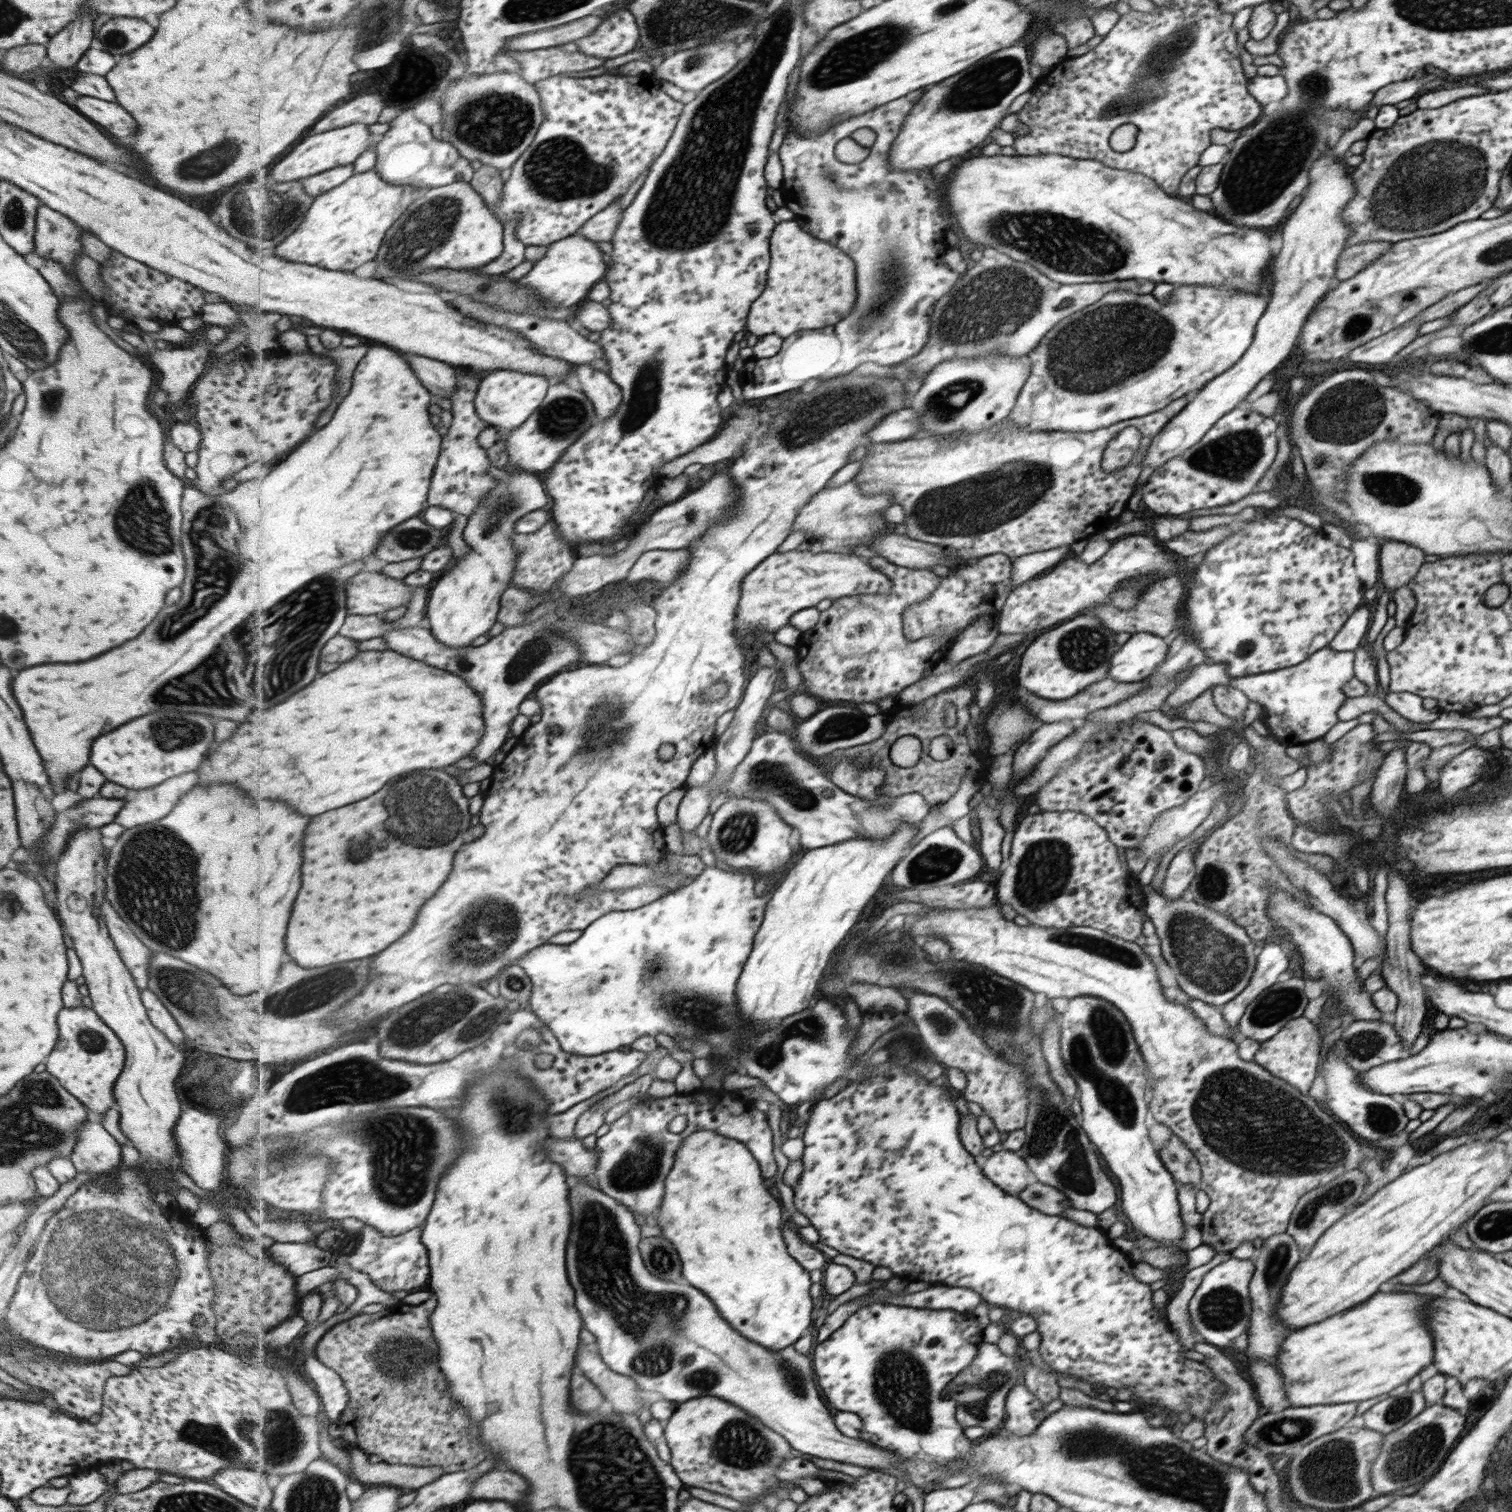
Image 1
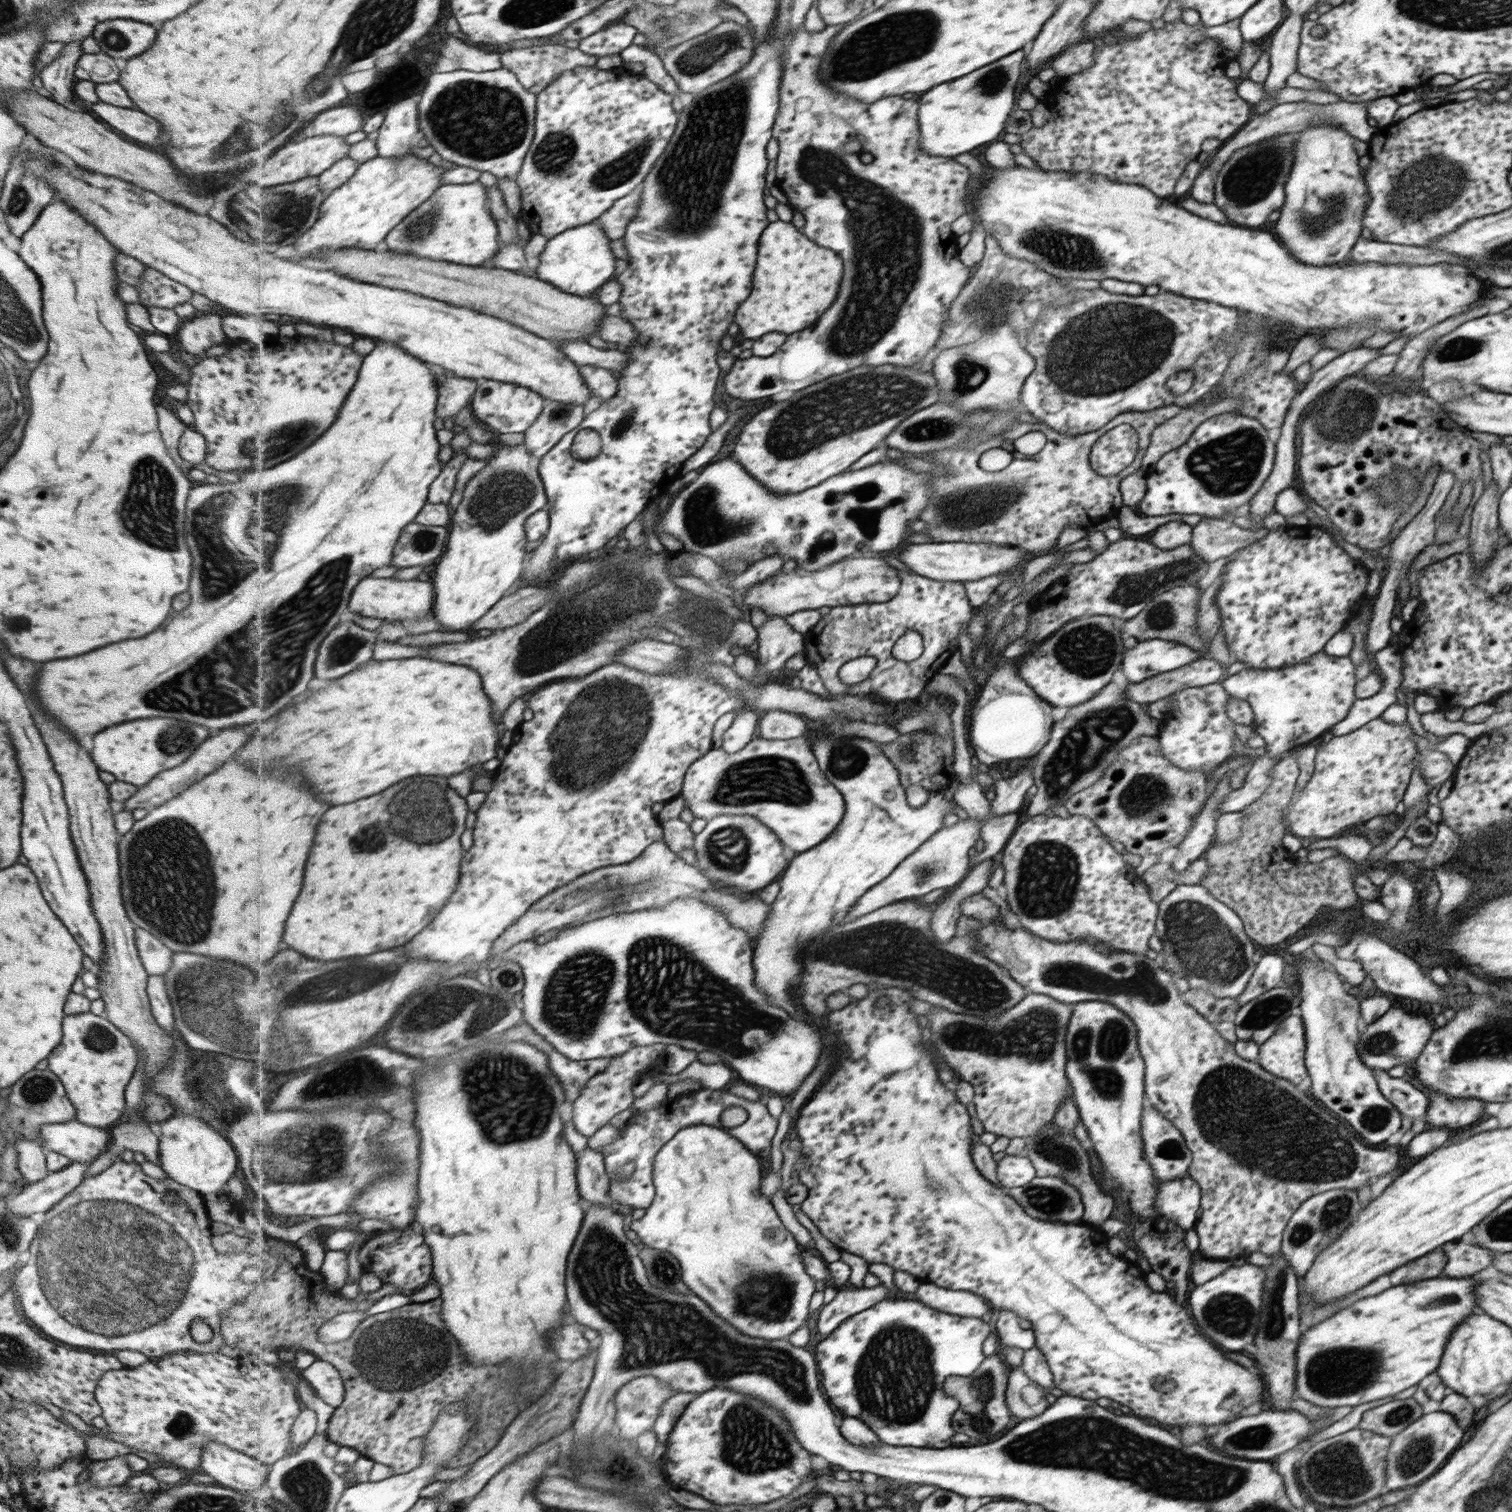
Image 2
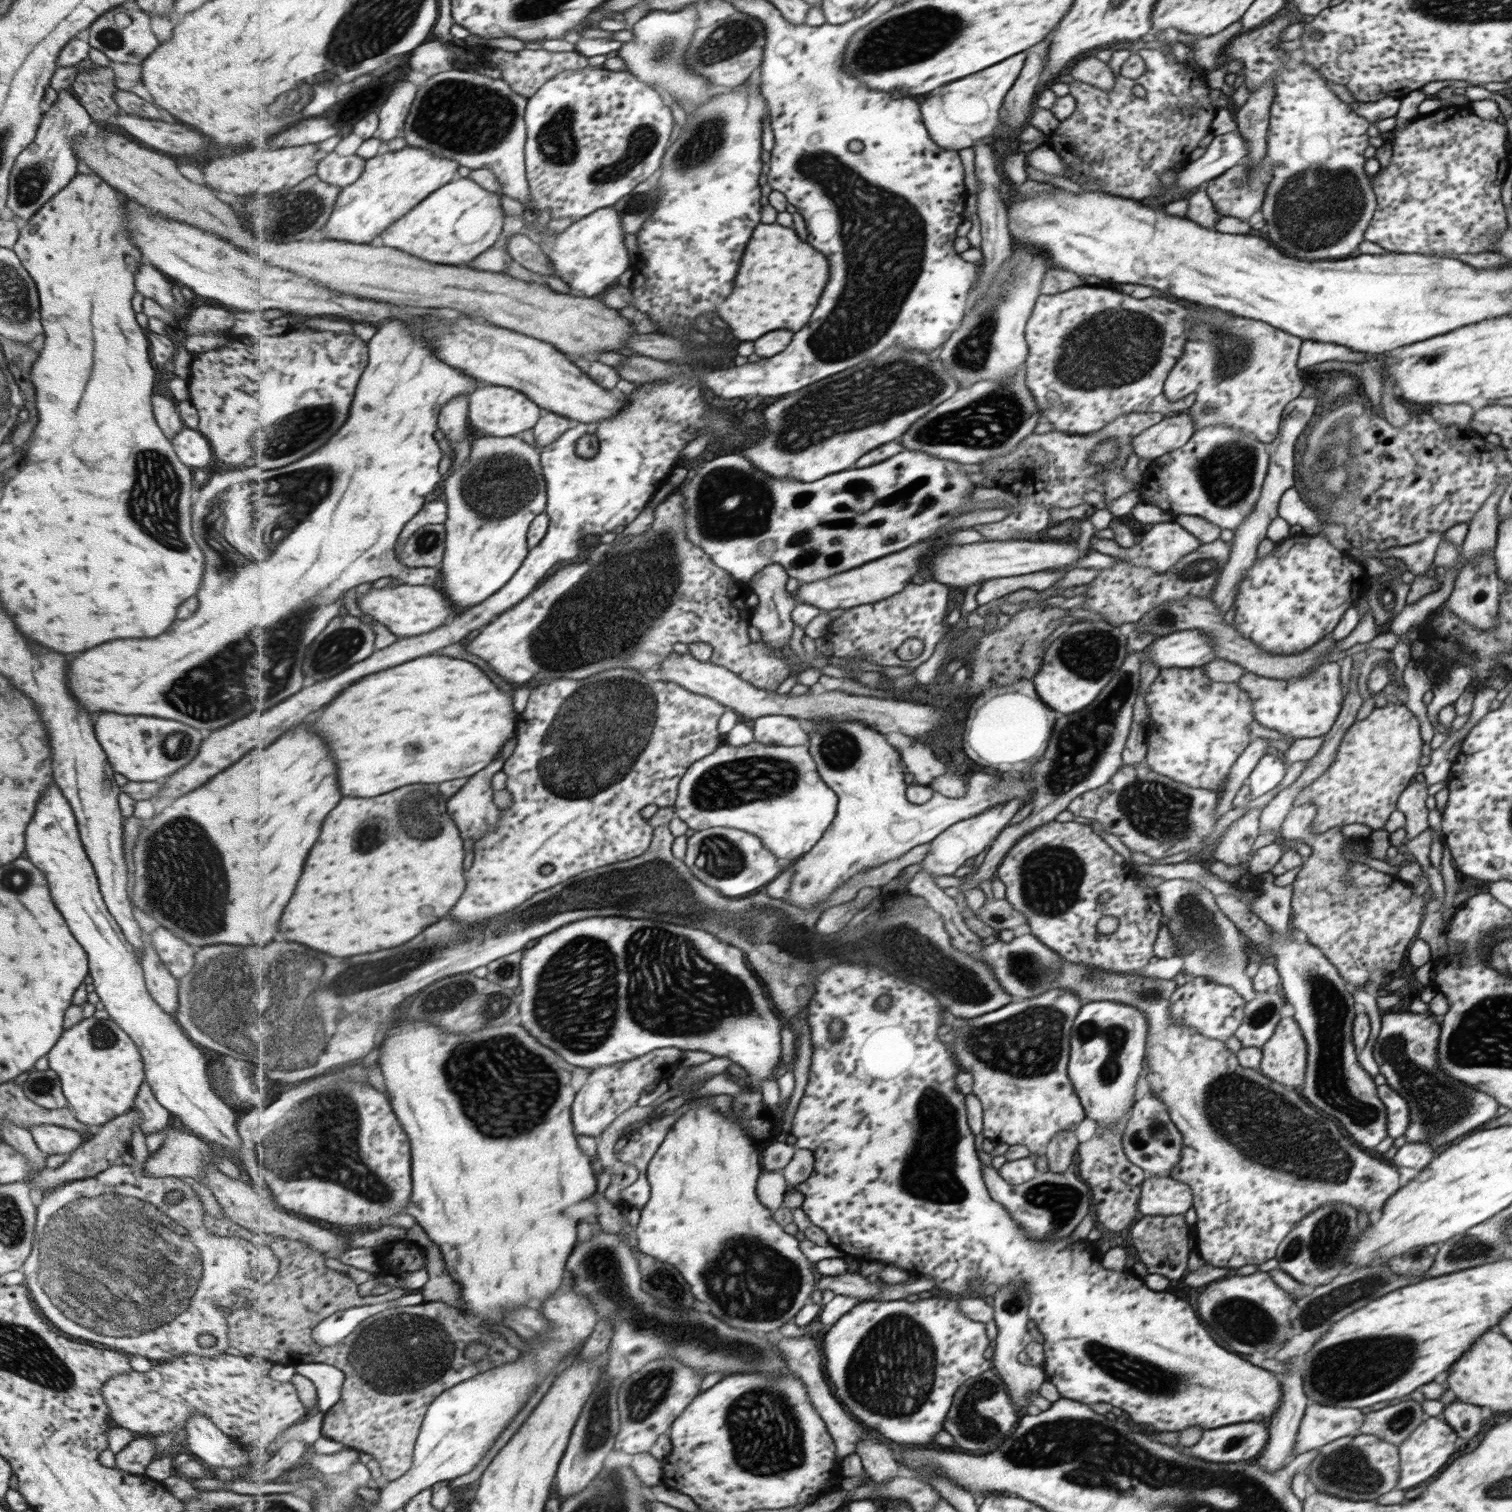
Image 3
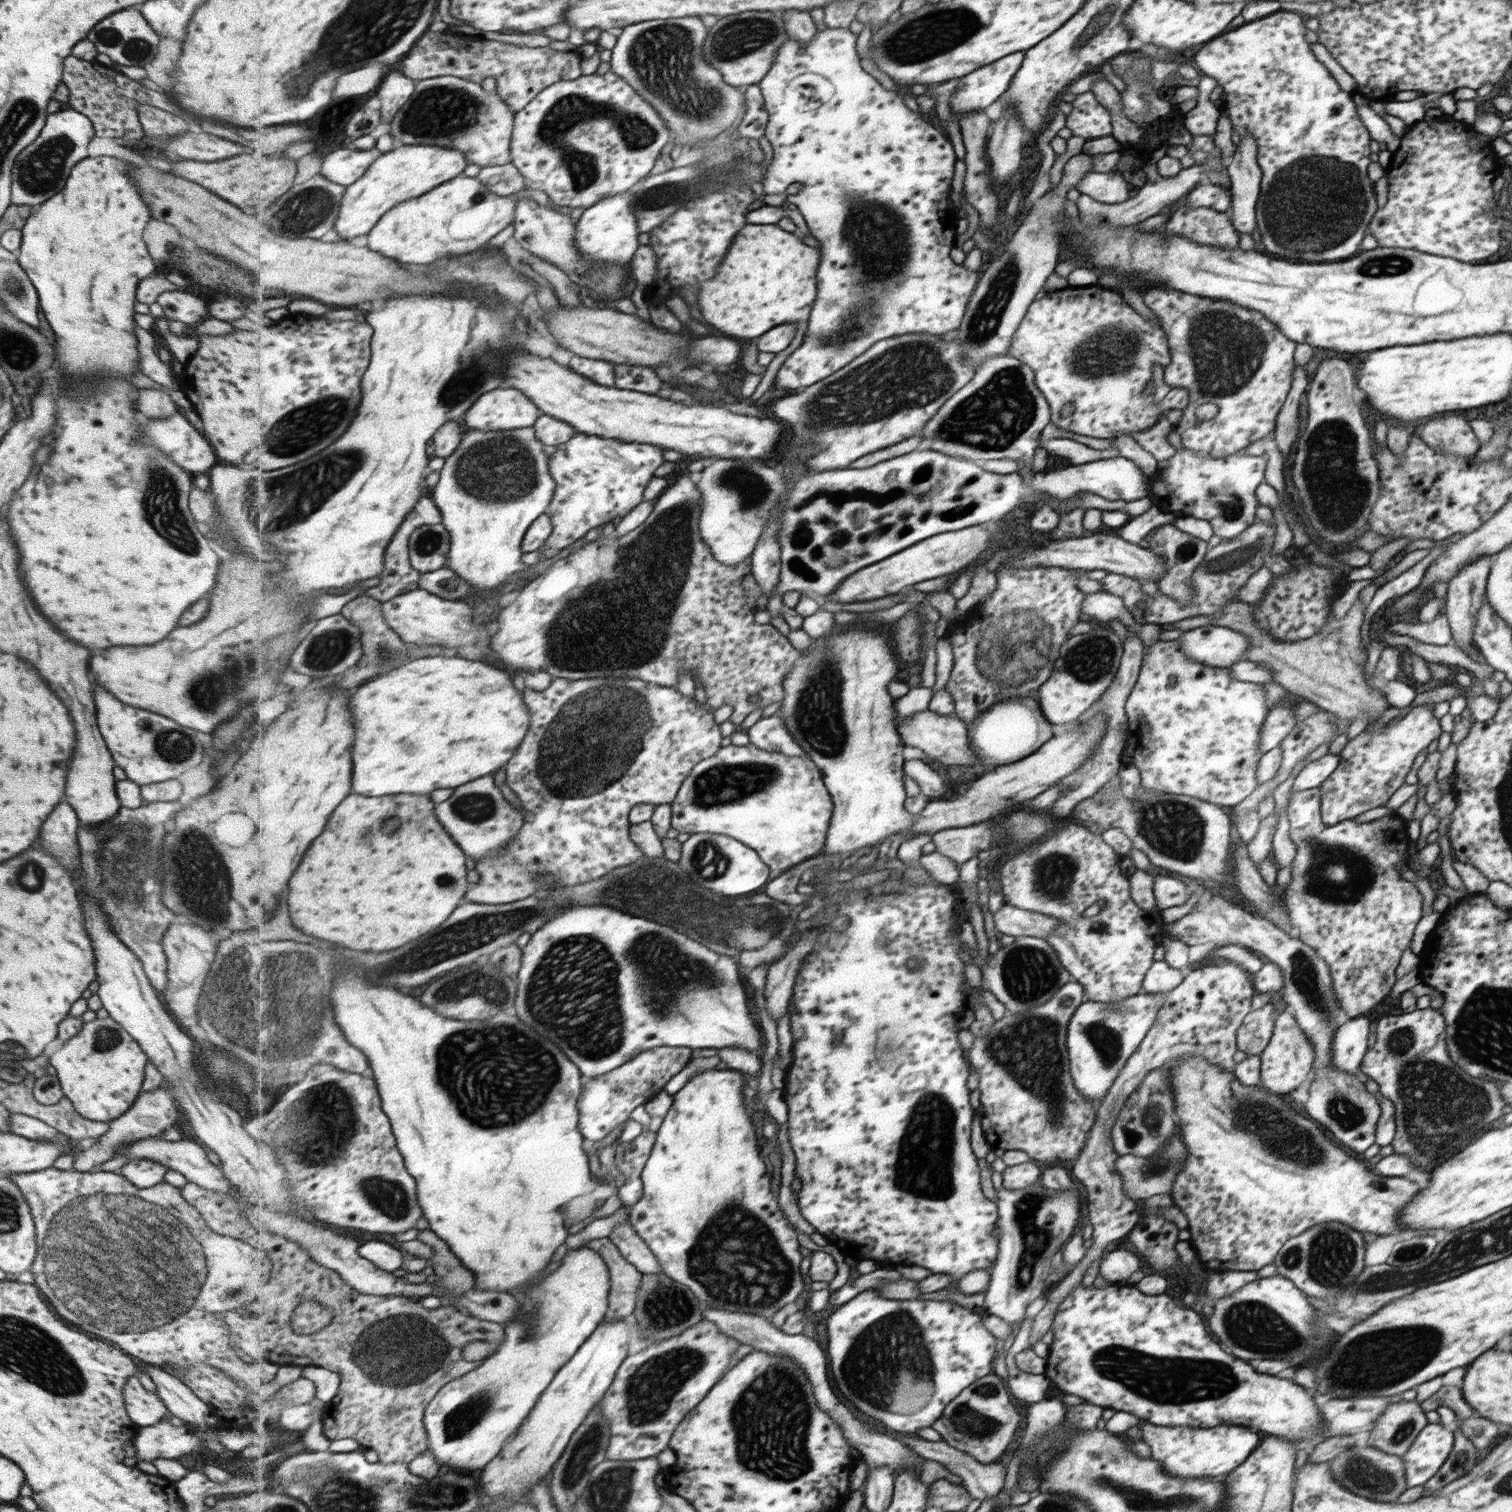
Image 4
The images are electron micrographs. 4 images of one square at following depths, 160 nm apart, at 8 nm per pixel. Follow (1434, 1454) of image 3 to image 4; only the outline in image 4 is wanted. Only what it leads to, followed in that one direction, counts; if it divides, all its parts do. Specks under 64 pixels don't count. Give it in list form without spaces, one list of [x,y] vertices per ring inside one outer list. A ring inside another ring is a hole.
[[[1427,1423],[1403,1454],[1407,1488],[1421,1487],[1445,1462],[1453,1446],[1451,1432],[1438,1423]]]

